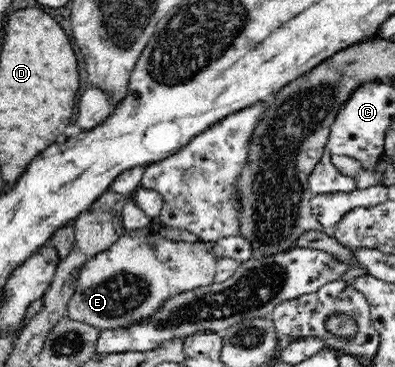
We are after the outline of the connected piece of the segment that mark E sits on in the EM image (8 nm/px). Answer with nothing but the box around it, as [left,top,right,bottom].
[67,226,216,330]

